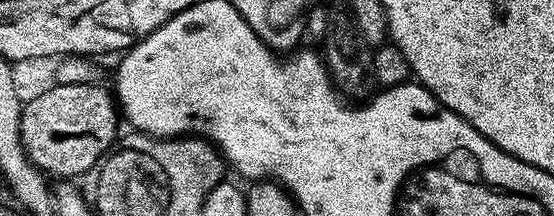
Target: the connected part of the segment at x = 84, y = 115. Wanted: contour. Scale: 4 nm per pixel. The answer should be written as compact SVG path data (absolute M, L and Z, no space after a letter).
M56 83L52 86L52 89L43 92L38 99L31 99L29 102L23 104L21 111L21 142L24 144L25 155L28 156L29 160L35 165L40 172L47 175L49 178L53 177L64 177L60 179L80 179L83 178L84 174L87 173L90 167L94 167L94 163L97 161L102 154L108 152L118 140L118 132L116 133L116 117L118 121L118 106L114 100L113 94L108 93L103 89L103 84L100 83L89 83L87 85L61 85Z

